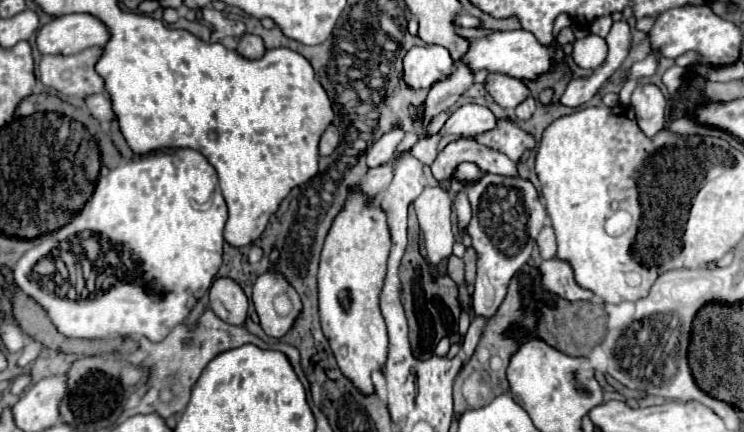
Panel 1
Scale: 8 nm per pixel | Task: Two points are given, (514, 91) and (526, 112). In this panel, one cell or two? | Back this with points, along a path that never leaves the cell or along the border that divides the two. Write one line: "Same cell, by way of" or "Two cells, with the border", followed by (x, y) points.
Two cells, with the border (512, 112), (515, 110), (515, 107), (519, 105), (519, 103), (522, 103), (528, 96), (530, 96)

